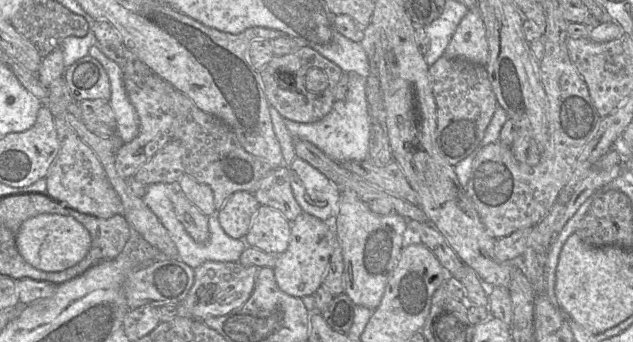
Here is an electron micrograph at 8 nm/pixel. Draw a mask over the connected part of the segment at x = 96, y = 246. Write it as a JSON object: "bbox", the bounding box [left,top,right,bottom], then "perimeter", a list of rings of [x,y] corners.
{"bbox":[57,205,131,273],"perimeter":[[[67,205],[69,215],[80,222],[90,233],[91,247],[88,254],[76,265],[57,271],[65,273],[84,264],[115,259],[124,249],[131,235],[130,226],[122,214],[110,218],[99,218],[80,213]]]}

